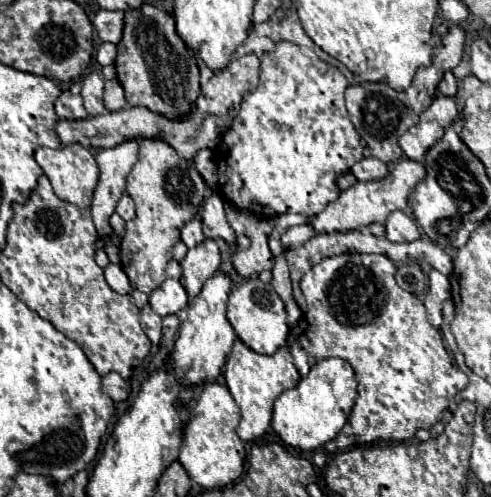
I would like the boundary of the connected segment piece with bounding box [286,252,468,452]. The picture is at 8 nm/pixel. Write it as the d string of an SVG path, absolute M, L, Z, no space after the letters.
M346 252L340 256L324 258L304 274L300 288L308 304L306 320L308 332L302 330L296 338L288 338L288 350L294 356L294 364L304 378L312 366L322 358L342 358L352 364L358 380L358 398L348 416L344 432L326 444L326 450L338 452L344 446L372 444L376 440L412 440L416 430L430 430L442 420L450 400L468 386L468 378L460 372L450 354L444 348L442 334L428 322L424 304L410 292L402 290L394 280L396 268L388 256L382 254L358 254Z

